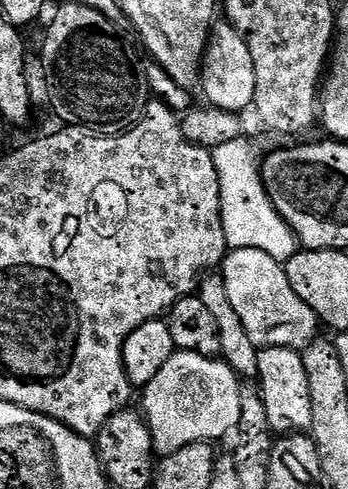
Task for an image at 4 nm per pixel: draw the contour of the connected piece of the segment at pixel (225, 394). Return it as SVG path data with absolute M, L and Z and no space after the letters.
M175 350L174 355L164 361L164 369L160 369L160 373L156 373L156 377L152 377L152 381L145 384L143 391L146 392L142 395L140 411L150 430L155 452L159 456L171 455L184 449L184 445L215 441L214 439L224 438L226 434L229 436L240 421L242 389L240 376L221 358Z

